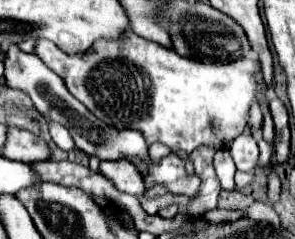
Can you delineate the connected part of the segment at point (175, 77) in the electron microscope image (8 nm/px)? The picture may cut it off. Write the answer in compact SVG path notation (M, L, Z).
M129 31L119 39L97 39L95 49L89 49L87 55L73 57L65 55L51 41L39 39L35 43L35 55L63 77L67 91L105 123L117 129L139 129L149 145L159 141L173 151L183 149L191 153L207 143L225 147L243 133L249 107L257 99L257 85L261 85L263 93L267 91L259 63L251 59L201 63Z

